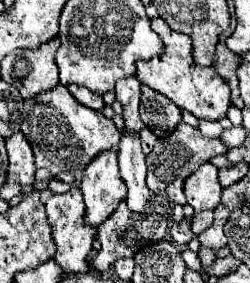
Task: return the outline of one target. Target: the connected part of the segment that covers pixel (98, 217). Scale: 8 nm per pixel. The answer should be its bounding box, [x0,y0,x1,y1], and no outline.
[81,151,125,227]

